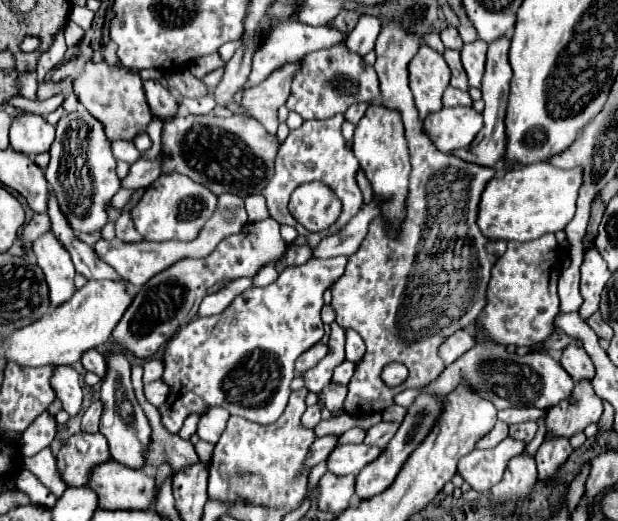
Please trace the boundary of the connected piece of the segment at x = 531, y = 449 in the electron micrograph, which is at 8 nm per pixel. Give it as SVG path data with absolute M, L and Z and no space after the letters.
M546 413L536 421L538 423L538 431L536 431L536 437L527 444L528 447L525 448L526 453L531 454L535 456L536 451L538 450L538 447L543 443L544 441L544 433L546 433L546 427L544 427L544 419L546 419Z

